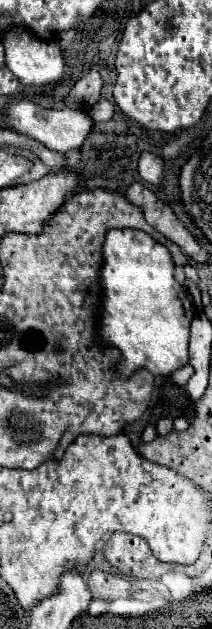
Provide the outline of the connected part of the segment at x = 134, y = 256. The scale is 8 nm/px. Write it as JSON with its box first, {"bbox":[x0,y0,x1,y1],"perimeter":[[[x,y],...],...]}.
{"bbox":[98,230,194,378],"perimeter":[[[108,230],[102,244],[102,256],[104,260],[100,270],[100,284],[104,286],[104,302],[100,312],[98,340],[108,342],[108,346],[116,346],[120,350],[120,378],[130,378],[140,368],[146,368],[154,376],[170,376],[178,368],[186,366],[190,322],[194,320],[194,304],[188,300],[186,292],[174,280],[174,262],[166,246],[152,240],[142,230]]]}

